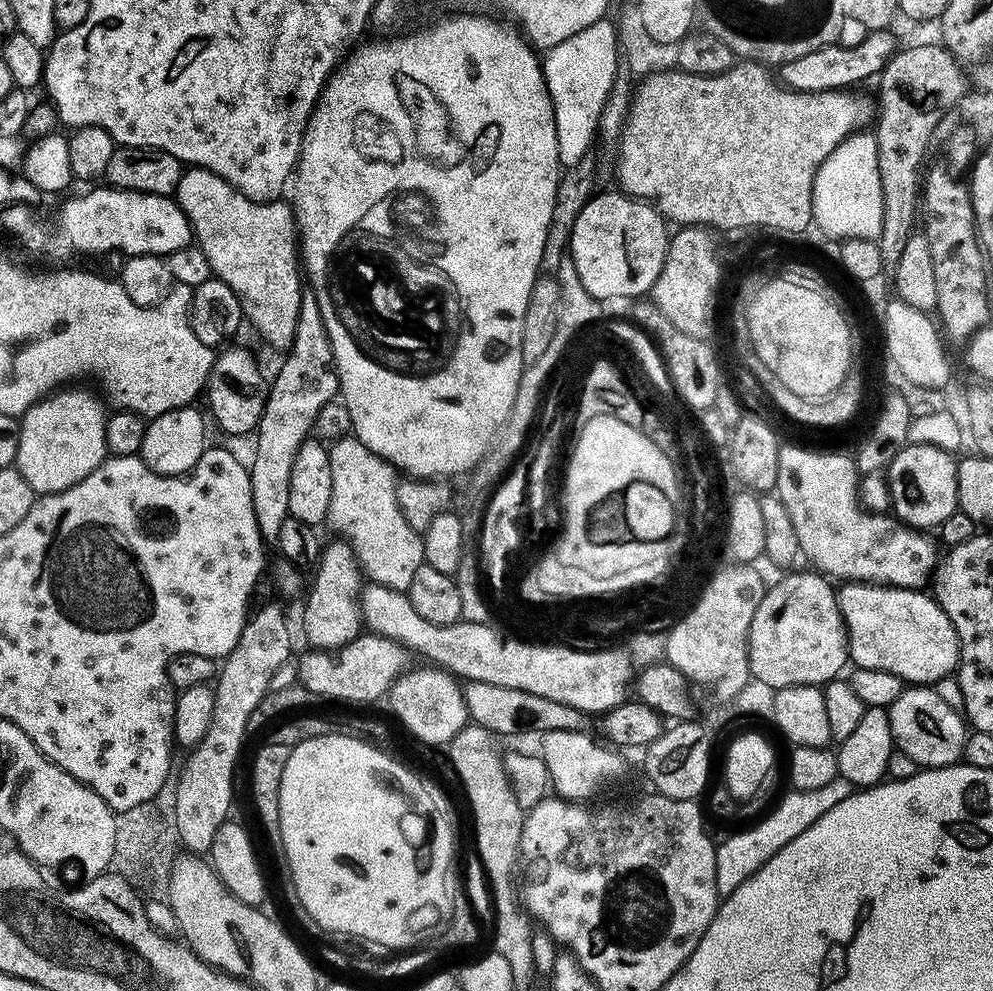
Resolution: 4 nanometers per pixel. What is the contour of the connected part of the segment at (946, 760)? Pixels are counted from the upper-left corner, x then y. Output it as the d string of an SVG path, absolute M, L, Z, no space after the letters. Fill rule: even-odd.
M932 686L905 687L904 693L887 708L893 745L908 754L921 769L957 763L964 755L964 743L970 731L957 705L947 704L936 690Z

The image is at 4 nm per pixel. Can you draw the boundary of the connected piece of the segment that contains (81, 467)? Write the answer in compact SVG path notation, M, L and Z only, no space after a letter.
M56 390L43 397L19 417L20 437L15 467L30 482L33 492L61 492L86 478L106 459L105 405L99 395Z

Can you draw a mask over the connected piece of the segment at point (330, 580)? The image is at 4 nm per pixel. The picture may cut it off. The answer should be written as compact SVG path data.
M336 538L336 541L333 544L325 543L323 545L321 554L320 554L320 562L318 567L315 569L314 575L316 577L312 580L312 589L308 592L308 601L304 604L304 636L309 640L311 647L316 650L335 650L341 648L342 646L346 646L350 642L354 642L354 638L356 636L361 635L362 632L362 617L360 614L360 593L362 591L362 569L358 561L356 561L356 555L352 553L352 547L349 546L343 539Z

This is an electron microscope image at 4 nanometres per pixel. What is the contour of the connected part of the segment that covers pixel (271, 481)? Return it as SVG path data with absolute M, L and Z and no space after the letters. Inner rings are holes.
M304 290L300 293L298 306L298 326L294 330L294 342L286 350L284 361L276 372L276 377L271 377L270 387L266 392L264 413L260 425L256 428L258 448L254 464L250 469L252 474L252 497L254 498L254 518L258 518L258 530L263 534L265 541L274 542L278 538L278 530L282 530L282 522L289 516L290 506L290 472L294 464L295 455L309 439L312 427L320 416L320 411L338 396L338 381L336 378L336 363L334 350L330 346L330 334L326 334L326 326L322 322L322 310L318 310L318 298L311 291Z

